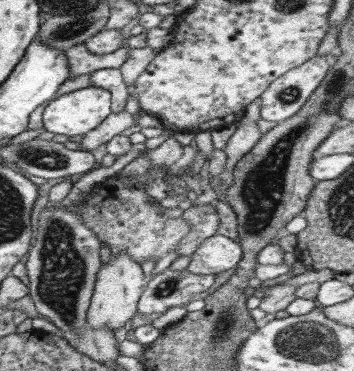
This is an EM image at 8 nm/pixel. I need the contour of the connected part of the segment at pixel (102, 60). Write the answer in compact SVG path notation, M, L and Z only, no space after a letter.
M83 43L71 46L65 51L68 60L68 70L70 70L68 79L84 73L92 73L92 71L96 71L97 69L118 69L128 58L128 49L130 48L124 45L108 54L93 55L86 49Z

